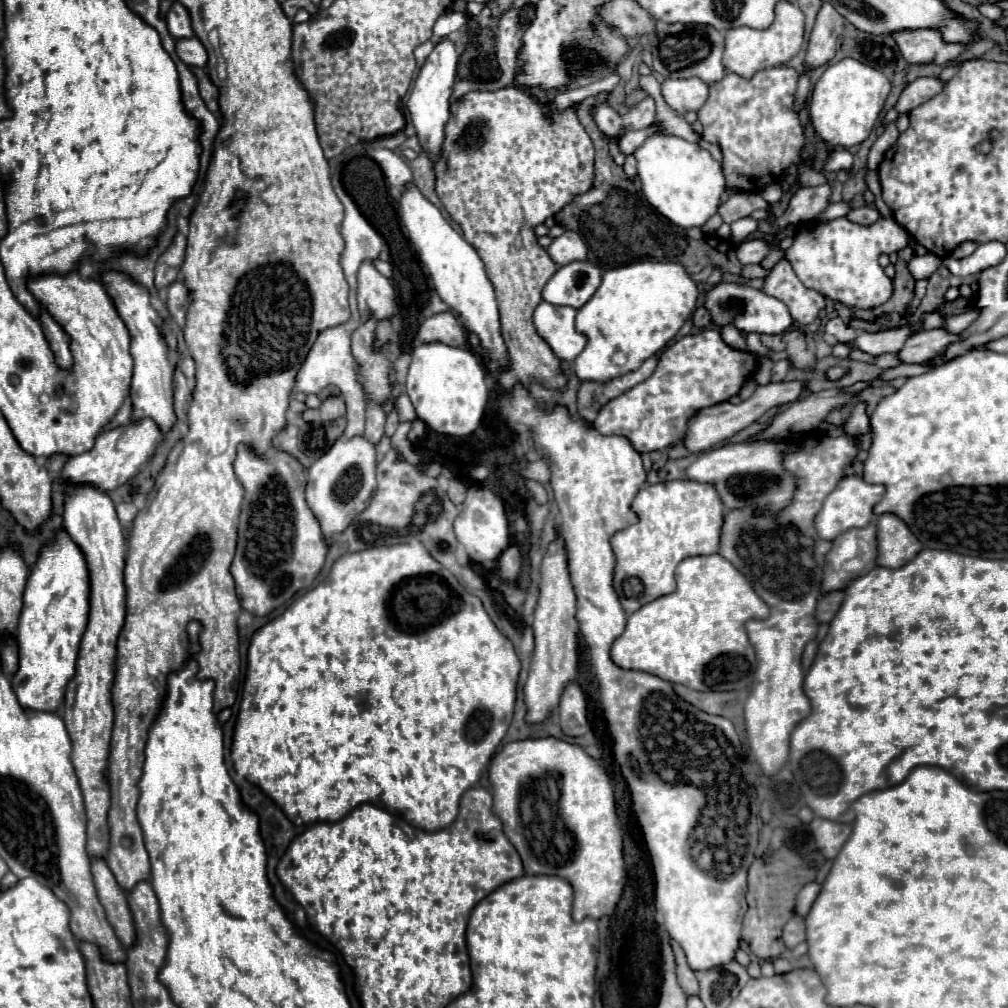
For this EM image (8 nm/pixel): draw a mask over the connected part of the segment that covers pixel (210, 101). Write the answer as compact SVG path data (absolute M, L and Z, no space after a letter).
M204 68L198 70L196 76L202 80L202 82L200 82L200 96L202 96L202 100L206 102L208 110L216 114L216 112L218 112L218 88L210 82L210 78L208 78L208 74L206 74Z

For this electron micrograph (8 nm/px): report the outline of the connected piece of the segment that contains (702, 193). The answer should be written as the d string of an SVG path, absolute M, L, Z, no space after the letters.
M654 134L646 138L646 142L634 150L634 154L646 200L672 224L688 230L702 226L710 216L716 214L720 194L724 190L724 174L708 150L676 136Z

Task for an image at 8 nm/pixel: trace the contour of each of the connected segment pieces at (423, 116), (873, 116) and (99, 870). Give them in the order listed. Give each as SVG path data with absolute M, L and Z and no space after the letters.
M442 38L436 42L432 54L426 58L426 64L420 68L412 94L408 98L408 112L412 116L412 122L416 126L416 134L420 140L420 146L430 152L432 158L440 156L440 146L444 140L444 124L448 122L448 108L450 108L450 96L452 96L452 86L456 78L456 66L458 66L460 54L456 52L456 46L452 40Z
M844 58L828 66L812 90L810 96L812 124L816 132L822 136L822 140L826 140L828 144L852 148L870 136L884 108L888 92L890 80L884 74L880 74L876 68L868 64L856 62L854 58Z
M92 860L92 876L110 926L114 928L124 948L132 946L132 938L136 938L136 934L132 934L132 914L128 914L126 894L116 884L104 860Z

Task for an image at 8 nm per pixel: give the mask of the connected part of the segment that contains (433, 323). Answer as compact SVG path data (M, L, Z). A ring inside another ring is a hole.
M440 312L426 318L418 328L420 342L444 342L448 346L466 346L466 330L452 312Z

